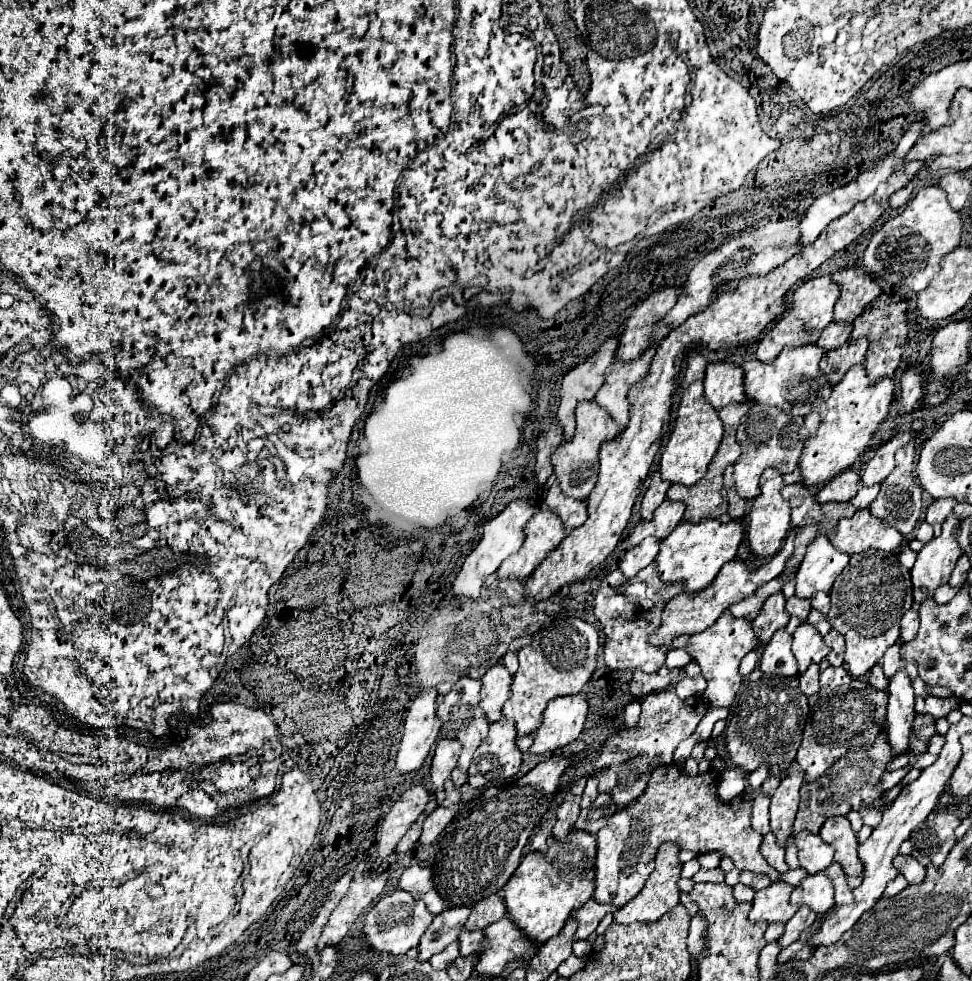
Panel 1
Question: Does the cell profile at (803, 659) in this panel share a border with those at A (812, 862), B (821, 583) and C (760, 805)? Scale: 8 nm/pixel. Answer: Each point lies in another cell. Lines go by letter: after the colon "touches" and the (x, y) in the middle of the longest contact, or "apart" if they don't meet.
A: apart
B: apart
C: apart

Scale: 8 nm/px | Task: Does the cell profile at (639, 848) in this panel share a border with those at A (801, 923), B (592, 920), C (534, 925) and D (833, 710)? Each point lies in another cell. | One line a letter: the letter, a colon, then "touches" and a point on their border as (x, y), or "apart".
A: apart
B: touches (605, 903)
C: touches (595, 865)
D: apart

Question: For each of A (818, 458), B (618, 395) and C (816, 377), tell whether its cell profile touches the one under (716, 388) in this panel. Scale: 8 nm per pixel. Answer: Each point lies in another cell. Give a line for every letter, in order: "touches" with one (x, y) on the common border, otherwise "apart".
A: apart
B: apart
C: touches (743, 382)

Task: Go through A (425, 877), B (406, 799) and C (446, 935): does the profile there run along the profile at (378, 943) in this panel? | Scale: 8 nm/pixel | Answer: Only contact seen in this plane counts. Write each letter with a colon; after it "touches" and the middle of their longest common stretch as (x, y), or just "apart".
A: touches (418, 900)
B: apart
C: touches (425, 932)

